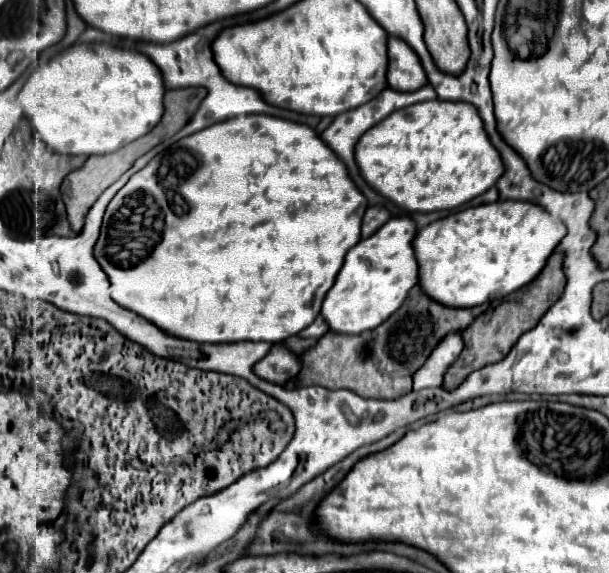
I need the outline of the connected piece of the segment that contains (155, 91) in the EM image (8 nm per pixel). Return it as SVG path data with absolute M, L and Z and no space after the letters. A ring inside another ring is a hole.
M74 44L54 56L50 62L38 66L24 88L18 92L16 102L24 116L32 122L36 136L56 154L92 156L110 154L136 138L148 134L162 118L164 86L158 66L135 50L110 44Z

